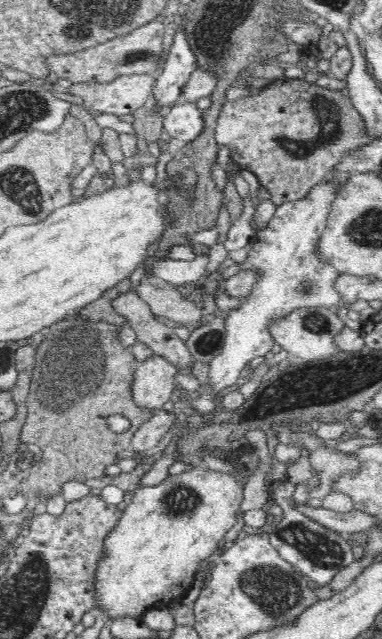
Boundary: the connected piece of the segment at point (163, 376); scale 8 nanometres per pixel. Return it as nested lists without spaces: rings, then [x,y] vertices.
[[[155,355],[137,362],[127,388],[129,401],[141,410],[169,405],[177,370],[172,364]]]

